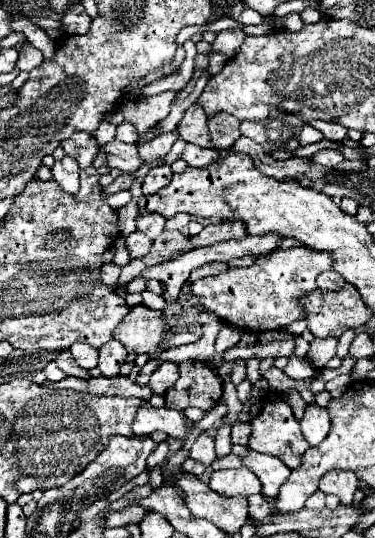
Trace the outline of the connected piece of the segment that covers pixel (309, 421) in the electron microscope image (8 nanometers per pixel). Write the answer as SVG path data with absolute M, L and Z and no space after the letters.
M317 404L309 406L303 420L301 420L301 430L303 430L305 440L311 446L317 446L317 444L323 442L329 428L331 428L331 422L329 422L329 416L327 416L327 410L317 406Z

